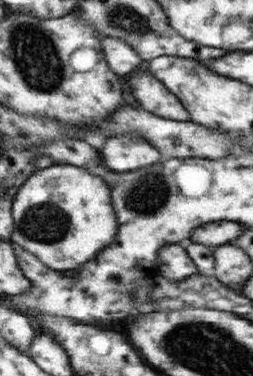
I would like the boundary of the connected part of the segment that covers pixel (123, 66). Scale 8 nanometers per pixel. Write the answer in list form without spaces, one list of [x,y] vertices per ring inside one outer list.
[[[105,37],[102,47],[111,69],[119,75],[127,75],[143,63],[144,59],[122,39]]]

